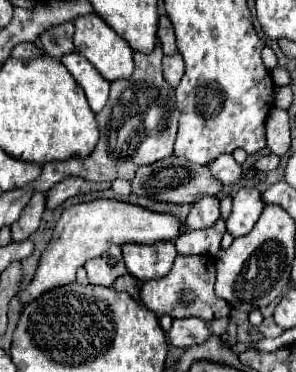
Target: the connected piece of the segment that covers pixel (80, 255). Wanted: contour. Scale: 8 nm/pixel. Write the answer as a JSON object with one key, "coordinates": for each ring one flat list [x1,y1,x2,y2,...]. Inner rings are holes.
{"coordinates":[[93,200,93,202,85,202,85,204,75,204,67,210,63,210,61,218,57,220,53,238,49,240,45,252,39,258,33,280,21,290,19,302,21,302,21,306,27,306,29,302,37,300,39,296,43,296,49,290,73,284,77,268,81,268,87,260,101,256,105,250,109,250,111,244,123,246,127,242,153,244,159,240,175,240,179,236,181,228,183,228,181,222,175,220,171,214,157,214,157,212,145,210,141,206,133,206,129,202]]}

